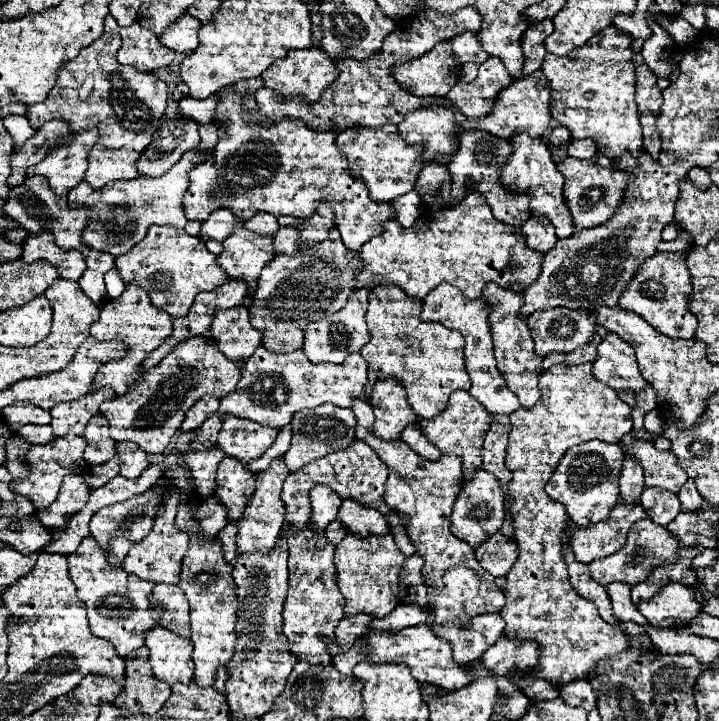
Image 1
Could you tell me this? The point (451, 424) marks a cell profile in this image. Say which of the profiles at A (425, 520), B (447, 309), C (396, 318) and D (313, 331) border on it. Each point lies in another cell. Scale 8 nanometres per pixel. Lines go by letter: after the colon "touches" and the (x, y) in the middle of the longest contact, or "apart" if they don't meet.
A: touches (461, 460)
B: touches (478, 401)
C: touches (445, 405)
D: apart

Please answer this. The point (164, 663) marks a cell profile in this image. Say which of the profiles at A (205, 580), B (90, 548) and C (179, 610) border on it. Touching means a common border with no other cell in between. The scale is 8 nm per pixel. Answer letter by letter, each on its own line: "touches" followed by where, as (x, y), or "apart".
A: touches (191, 658)
B: touches (146, 633)
C: touches (174, 631)

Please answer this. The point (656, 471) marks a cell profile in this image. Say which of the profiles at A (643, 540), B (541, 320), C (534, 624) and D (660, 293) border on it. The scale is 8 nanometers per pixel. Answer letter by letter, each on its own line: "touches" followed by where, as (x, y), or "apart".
A: apart
B: apart
C: touches (623, 436)
D: apart

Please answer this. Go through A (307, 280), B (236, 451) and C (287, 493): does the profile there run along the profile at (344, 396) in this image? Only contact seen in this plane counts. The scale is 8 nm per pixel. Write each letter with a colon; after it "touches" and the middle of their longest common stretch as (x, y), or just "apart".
A: touches (279, 353)
B: touches (242, 418)
C: apart

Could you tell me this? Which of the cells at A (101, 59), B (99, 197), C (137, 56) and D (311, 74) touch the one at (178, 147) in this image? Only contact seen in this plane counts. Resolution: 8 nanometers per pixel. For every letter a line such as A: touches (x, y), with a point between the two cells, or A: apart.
A: touches (148, 146)
B: touches (170, 168)
C: apart
D: apart

